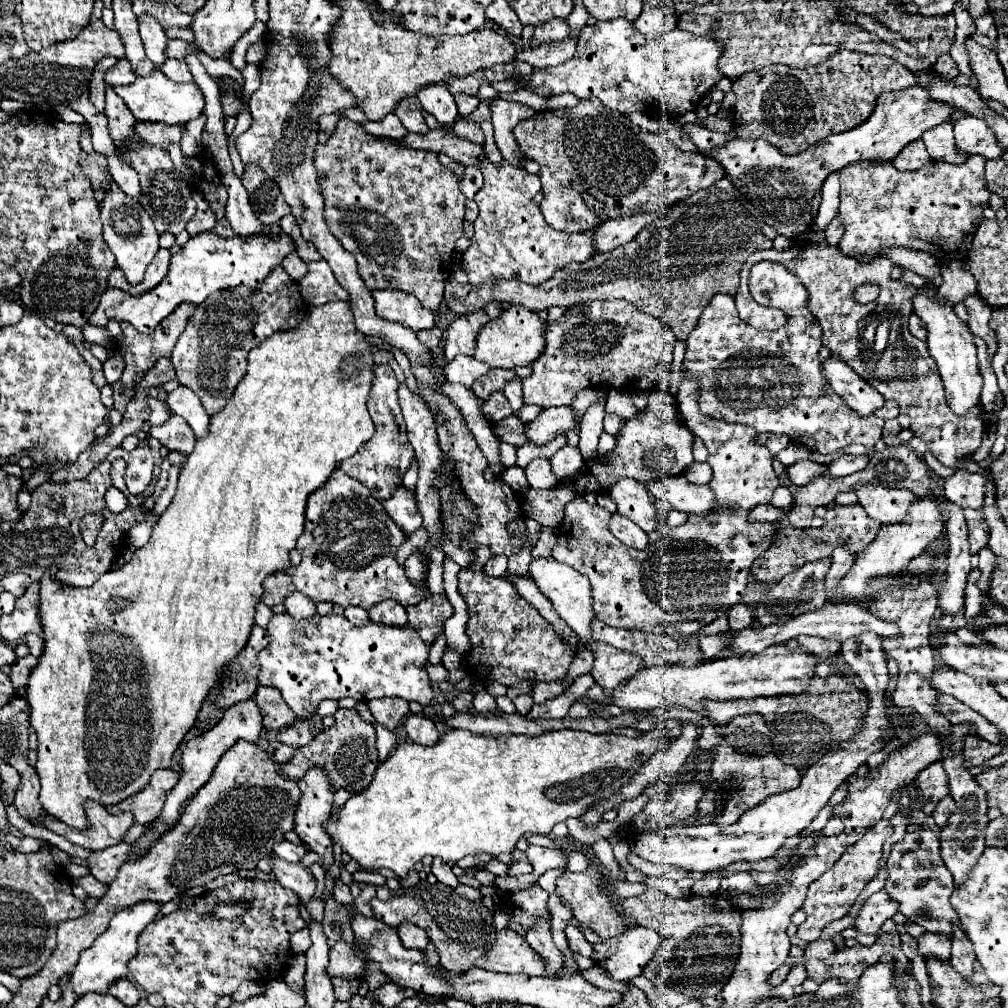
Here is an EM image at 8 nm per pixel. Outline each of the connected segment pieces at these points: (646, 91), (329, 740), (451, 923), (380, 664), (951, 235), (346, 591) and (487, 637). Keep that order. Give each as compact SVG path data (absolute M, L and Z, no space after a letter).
M616 18L608 22L596 22L580 30L584 40L578 42L574 58L558 66L536 68L530 76L510 78L522 88L532 90L538 96L552 96L572 92L582 98L600 98L600 102L620 114L642 112L650 118L666 114L682 116L694 110L702 98L708 96L724 76L718 70L718 60L724 52L724 44L710 34L696 36L692 32L674 28L654 40L646 40L636 32L630 20Z
M338 710L336 722L332 728L318 734L310 744L298 748L294 758L282 766L282 774L292 776L292 780L300 780L310 766L324 766L334 780L334 790L348 788L350 794L360 792L366 784L370 784L372 774L378 766L378 752L376 752L376 732L372 724L366 724L356 710Z
M420 882L414 888L404 890L400 896L392 896L388 902L374 898L372 910L374 910L374 918L378 918L380 922L392 928L398 928L404 922L412 922L422 930L426 930L432 944L436 946L440 964L454 974L462 974L468 968L472 968L474 960L484 956L496 944L492 910L482 904L480 890L464 884L450 888L442 882L436 884Z
M274 614L270 624L270 644L258 652L260 660L260 686L274 686L282 692L284 702L292 708L298 718L306 718L316 712L318 704L326 698L338 700L342 696L368 702L372 698L400 696L404 700L416 700L423 707L428 706L434 697L430 679L426 671L430 642L424 642L412 626L386 626L370 622L362 628L350 624L344 616L312 616L308 620L294 620L290 614Z
M970 156L962 164L930 162L918 170L898 170L890 160L848 164L840 170L838 218L844 224L844 236L838 248L846 256L866 256L864 262L888 246L906 246L942 260L958 260L968 252L980 214L988 206L984 164L982 156Z
M334 470L330 480L308 496L306 528L296 544L302 562L278 576L268 576L262 602L266 606L278 606L284 604L288 594L302 592L314 604L332 602L342 608L362 606L368 610L388 598L398 600L402 606L418 604L424 600L422 592L410 584L404 566L394 560L396 548L404 540L404 532L386 516L380 502L370 496L370 490L358 480Z
M462 568L458 573L458 590L468 604L470 620L466 632L472 642L468 668L476 678L490 678L506 686L516 686L524 678L554 682L566 676L574 652L554 632L552 624L538 624L538 610L530 606L510 580L488 578L483 571Z

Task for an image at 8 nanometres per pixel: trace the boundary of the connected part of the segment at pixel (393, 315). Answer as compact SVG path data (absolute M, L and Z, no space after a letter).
M378 290L372 294L376 302L376 314L384 320L398 322L406 328L424 330L436 326L436 316L432 310L424 308L414 296L394 290Z

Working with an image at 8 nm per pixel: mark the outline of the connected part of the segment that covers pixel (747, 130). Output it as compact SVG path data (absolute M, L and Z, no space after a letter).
M850 50L836 52L830 56L830 60L802 70L786 64L770 64L760 70L746 72L734 80L732 92L736 94L736 106L732 130L736 138L764 138L782 152L802 152L804 142L810 146L830 134L846 132L862 124L874 110L874 100L882 92L908 88L914 84L914 72L896 60Z

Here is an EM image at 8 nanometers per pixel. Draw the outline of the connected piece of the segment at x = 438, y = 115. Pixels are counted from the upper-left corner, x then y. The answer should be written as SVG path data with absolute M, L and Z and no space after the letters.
M428 84L418 90L416 96L426 112L430 112L444 126L452 126L458 120L458 110L454 96L448 92L446 84Z

